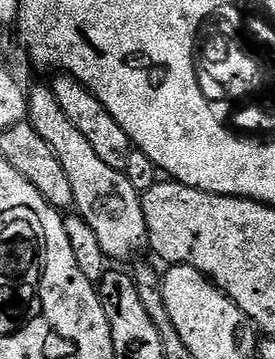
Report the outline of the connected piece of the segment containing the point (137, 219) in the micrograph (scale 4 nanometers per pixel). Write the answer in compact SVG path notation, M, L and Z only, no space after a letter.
M51 87L36 88L27 93L28 114L32 128L42 134L46 146L54 150L58 162L62 162L62 170L66 170L66 178L70 178L70 190L74 190L72 199L75 211L94 230L94 238L98 238L98 246L108 256L109 261L132 260L140 251L148 248L148 231L144 217L144 202L141 193L130 186L123 172L114 170L114 166L106 166L98 153L90 147L90 141L83 136L62 114L62 106L58 106L58 98Z

